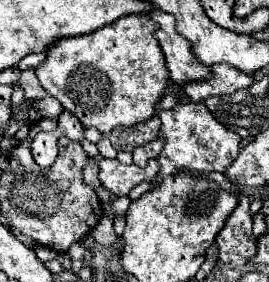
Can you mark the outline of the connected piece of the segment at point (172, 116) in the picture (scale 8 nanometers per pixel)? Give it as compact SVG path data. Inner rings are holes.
M199 101L199 103L179 103L169 111L159 111L159 119L161 119L161 133L165 135L165 147L159 153L157 161L161 163L161 171L165 175L171 175L179 169L187 169L187 171L203 171L203 173L211 173L211 171L219 171L223 173L235 159L235 155L239 153L239 143L241 137L235 135L233 131L225 129L219 121L213 119L213 115L207 111L207 107Z

